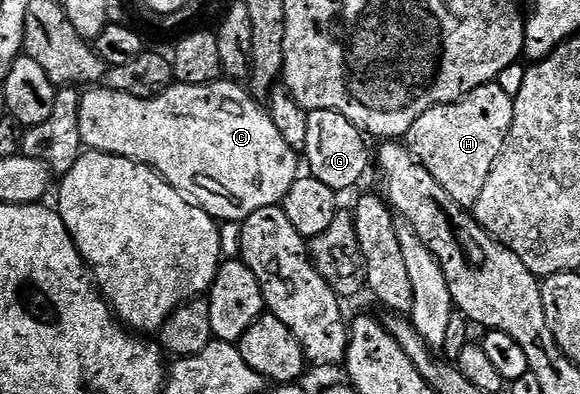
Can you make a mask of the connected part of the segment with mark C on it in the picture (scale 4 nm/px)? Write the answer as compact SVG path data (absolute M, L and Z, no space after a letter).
M217 81L206 85L176 83L153 99L130 97L130 93L118 93L100 85L81 94L78 129L85 148L145 163L171 187L187 195L196 206L211 215L213 220L243 221L258 209L283 204L286 193L290 193L290 185L294 185L302 171L297 148L284 140L272 116L255 101L236 81Z

